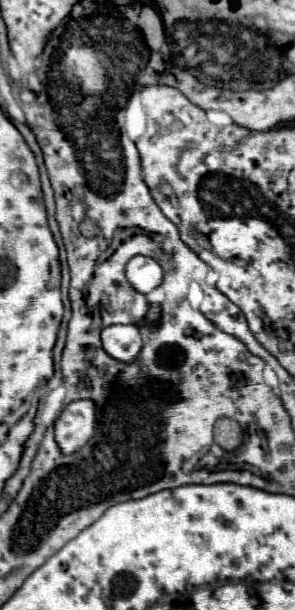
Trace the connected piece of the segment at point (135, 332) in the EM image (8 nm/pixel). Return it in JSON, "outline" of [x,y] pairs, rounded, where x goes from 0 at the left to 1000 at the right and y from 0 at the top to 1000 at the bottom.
{"outline":[[[373,533],[346,539],[342,559],[353,575],[414,595],[447,595],[488,566],[475,536],[461,533]]]}

